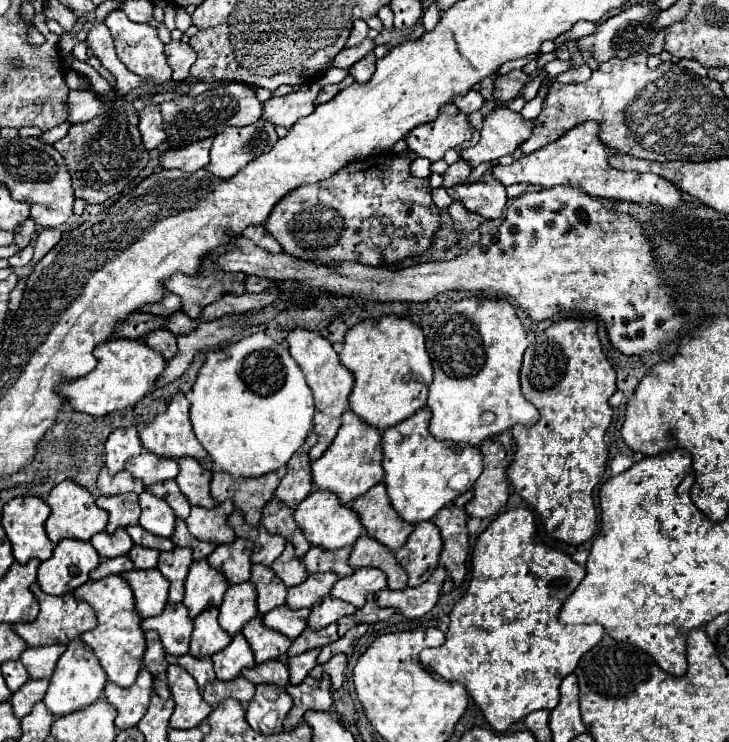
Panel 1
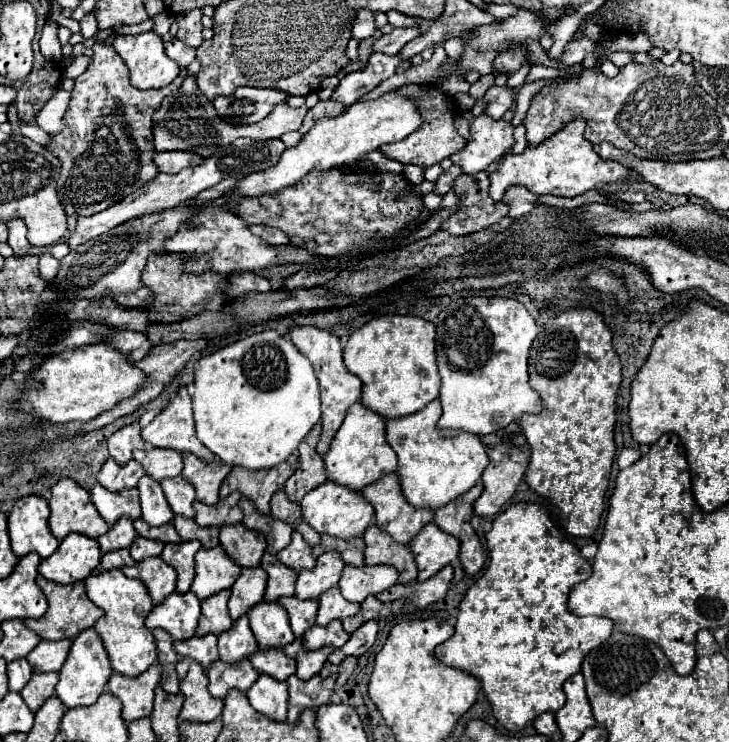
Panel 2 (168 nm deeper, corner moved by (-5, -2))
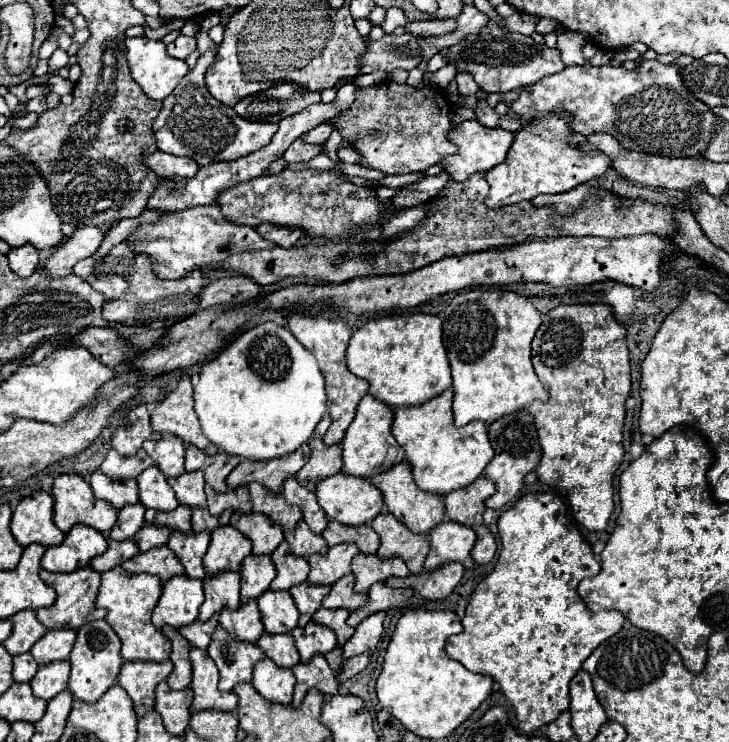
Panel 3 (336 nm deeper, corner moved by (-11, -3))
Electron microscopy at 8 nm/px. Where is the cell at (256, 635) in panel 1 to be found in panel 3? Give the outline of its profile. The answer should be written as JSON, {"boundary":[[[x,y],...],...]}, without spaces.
{"boundary":[[[264,592],[258,600],[262,624],[268,634],[288,634],[298,624],[298,608],[290,592]]]}

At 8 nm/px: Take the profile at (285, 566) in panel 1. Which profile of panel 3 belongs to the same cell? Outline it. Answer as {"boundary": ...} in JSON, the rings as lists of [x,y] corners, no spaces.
{"boundary":[[[300,520],[296,524],[294,532],[286,534],[286,540],[290,544],[290,552],[300,556],[300,558],[306,558],[306,556],[312,556],[312,554],[324,556],[324,552],[328,552],[328,544],[324,542],[324,538],[312,534],[304,520]]]}

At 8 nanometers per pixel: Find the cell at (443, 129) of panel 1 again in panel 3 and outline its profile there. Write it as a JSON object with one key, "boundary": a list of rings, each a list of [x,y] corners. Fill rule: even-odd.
{"boundary":[[[384,80],[370,88],[360,88],[356,94],[356,102],[342,112],[336,120],[330,120],[334,128],[342,132],[346,140],[356,142],[354,150],[360,154],[360,164],[368,168],[382,170],[384,174],[408,174],[408,172],[424,172],[430,166],[438,164],[444,156],[456,154],[456,146],[448,140],[448,130],[454,128],[452,124],[452,100],[450,94],[434,84],[424,84],[422,88],[414,88],[410,84],[396,84],[392,80]],[[376,130],[378,136],[370,136]]]}

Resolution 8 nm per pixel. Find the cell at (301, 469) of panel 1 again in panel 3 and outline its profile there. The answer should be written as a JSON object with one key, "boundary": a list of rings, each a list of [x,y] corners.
{"boundary":[[[326,414],[320,424],[316,426],[316,432],[312,434],[312,440],[308,440],[310,446],[310,460],[306,462],[306,466],[294,476],[302,486],[306,486],[308,490],[314,490],[316,484],[322,478],[334,476],[342,470],[342,458],[340,458],[340,446],[326,446],[322,442],[322,436],[326,434],[330,426],[330,414]]]}

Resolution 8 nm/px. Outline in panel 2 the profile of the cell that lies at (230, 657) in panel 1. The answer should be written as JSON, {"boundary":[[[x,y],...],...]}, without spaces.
{"boundary":[[[246,615],[238,617],[230,631],[224,631],[222,635],[218,635],[218,653],[220,653],[220,659],[226,663],[238,663],[246,659],[250,653],[254,653],[256,647],[258,643],[248,625]]]}

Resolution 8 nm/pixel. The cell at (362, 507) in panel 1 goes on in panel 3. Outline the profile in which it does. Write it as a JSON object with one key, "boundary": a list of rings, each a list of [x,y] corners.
{"boundary":[[[400,462],[394,464],[392,468],[388,468],[386,472],[374,476],[370,480],[384,496],[384,504],[388,508],[388,512],[392,516],[396,516],[406,528],[410,528],[414,534],[428,534],[436,524],[440,524],[444,520],[444,504],[442,504],[442,496],[430,494],[430,492],[422,492],[414,480],[412,480],[412,470],[408,462]]]}

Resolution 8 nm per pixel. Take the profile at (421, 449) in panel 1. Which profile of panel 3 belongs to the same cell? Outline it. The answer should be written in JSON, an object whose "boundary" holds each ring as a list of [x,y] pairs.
{"boundary":[[[452,390],[442,392],[422,406],[396,408],[392,424],[392,434],[406,452],[406,460],[412,466],[416,486],[420,486],[424,492],[440,496],[466,488],[482,476],[486,464],[494,456],[486,430],[488,426],[484,422],[470,422],[462,428],[454,426]]]}

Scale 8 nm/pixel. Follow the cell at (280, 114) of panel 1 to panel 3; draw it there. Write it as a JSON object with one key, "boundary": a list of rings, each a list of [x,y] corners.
{"boundary":[[[206,52],[198,58],[196,68],[190,70],[184,80],[174,88],[172,96],[162,102],[162,110],[152,124],[160,150],[174,156],[194,158],[200,166],[208,166],[212,162],[222,160],[236,160],[246,154],[252,154],[264,148],[264,144],[268,144],[268,140],[272,140],[272,136],[276,134],[276,124],[248,122],[236,116],[230,106],[224,106],[222,102],[212,98],[204,84],[204,74],[212,64],[214,56],[214,52]]]}

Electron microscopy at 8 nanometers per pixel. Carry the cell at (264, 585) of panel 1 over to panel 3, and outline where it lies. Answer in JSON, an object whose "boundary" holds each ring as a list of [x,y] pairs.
{"boundary":[[[286,540],[270,554],[270,558],[272,558],[272,562],[274,562],[276,570],[278,570],[276,578],[270,584],[270,590],[274,590],[274,592],[290,590],[292,586],[302,584],[302,580],[308,578],[310,566],[308,566],[306,558],[292,556],[288,552],[288,542]]]}

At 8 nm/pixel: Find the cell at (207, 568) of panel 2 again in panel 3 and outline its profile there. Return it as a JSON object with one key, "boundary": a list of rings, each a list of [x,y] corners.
{"boundary":[[[220,526],[212,532],[208,552],[204,556],[204,568],[208,578],[222,572],[240,572],[244,558],[250,554],[250,540],[232,526]]]}

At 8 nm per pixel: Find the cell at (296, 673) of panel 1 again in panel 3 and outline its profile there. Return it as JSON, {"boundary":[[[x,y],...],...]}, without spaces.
{"boundary":[[[314,622],[306,624],[304,628],[296,628],[292,632],[292,636],[294,636],[294,644],[300,652],[300,662],[302,664],[306,664],[316,654],[326,656],[330,650],[334,650],[338,646],[336,644],[336,634],[332,634],[330,628],[314,624]]]}

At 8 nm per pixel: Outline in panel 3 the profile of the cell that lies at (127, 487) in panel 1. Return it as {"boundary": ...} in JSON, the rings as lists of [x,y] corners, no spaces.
{"boundary":[[[110,450],[106,454],[106,460],[102,462],[100,470],[112,480],[128,480],[128,478],[138,478],[140,472],[144,472],[152,464],[154,464],[152,458],[144,450],[138,450],[138,454],[134,454],[130,458],[124,458],[116,450]]]}

